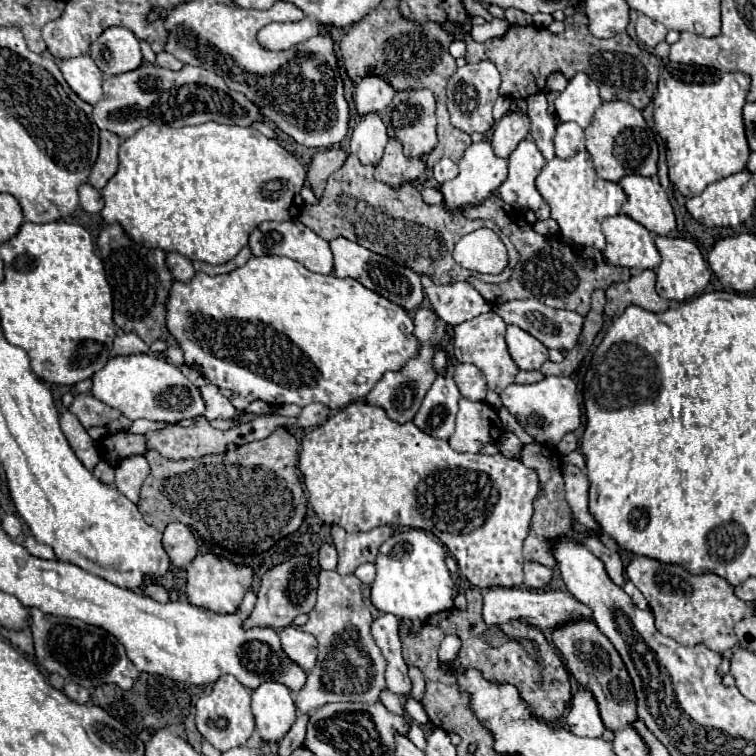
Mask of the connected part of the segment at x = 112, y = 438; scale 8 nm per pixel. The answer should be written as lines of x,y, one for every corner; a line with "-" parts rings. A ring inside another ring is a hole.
118,431
118,433
104,435
102,439
98,439
98,449
100,449
100,457
112,467
120,465
126,457
144,455
148,451
146,437
134,435
130,431

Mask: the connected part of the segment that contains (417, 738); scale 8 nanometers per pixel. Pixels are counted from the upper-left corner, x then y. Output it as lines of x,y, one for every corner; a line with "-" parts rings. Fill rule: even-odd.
408,719
408,739
418,747
418,749
424,749
426,747
426,737
424,737
424,731
422,731
422,727
416,723
416,721
412,721
412,719

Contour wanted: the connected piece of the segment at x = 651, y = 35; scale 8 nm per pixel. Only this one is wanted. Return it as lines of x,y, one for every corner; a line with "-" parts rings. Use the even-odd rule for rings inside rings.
638,15
636,19
636,37
646,45
646,47
656,47
660,41
664,41
668,29
662,25
662,23
656,23
652,21
650,17
646,15

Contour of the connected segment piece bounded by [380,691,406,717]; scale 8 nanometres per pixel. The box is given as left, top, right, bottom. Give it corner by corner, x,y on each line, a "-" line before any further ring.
384,691
382,697
380,697
380,701
384,703
384,707
386,707
390,713
406,717
406,713
404,713
404,705
402,705
402,701
400,701
398,695
394,695
394,693
390,693
390,691

